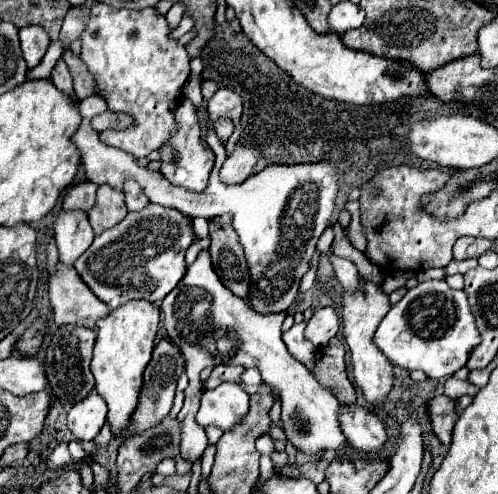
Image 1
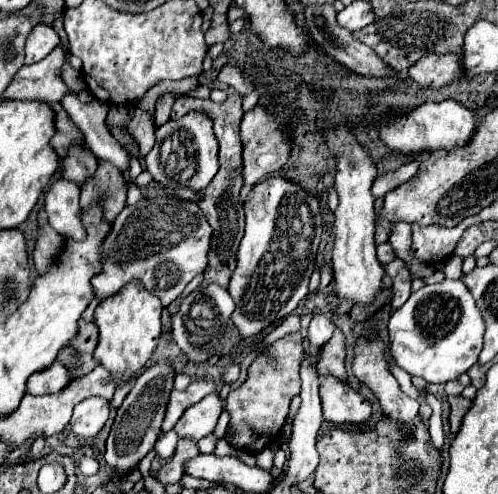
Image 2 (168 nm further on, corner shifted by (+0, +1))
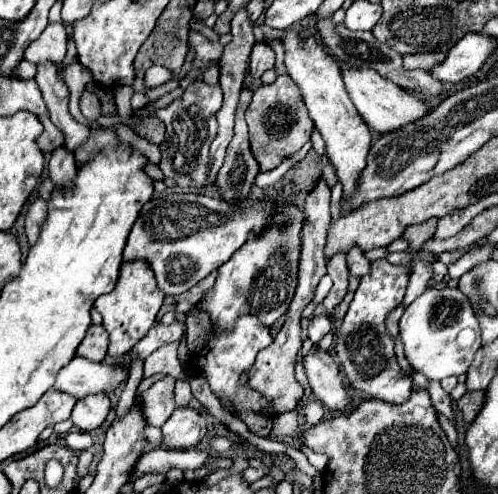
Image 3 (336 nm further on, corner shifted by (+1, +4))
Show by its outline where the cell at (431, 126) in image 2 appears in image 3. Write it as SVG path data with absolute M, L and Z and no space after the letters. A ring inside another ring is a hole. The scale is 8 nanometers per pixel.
M343 69L341 75L343 75L345 89L347 89L355 109L359 111L363 121L369 125L369 129L373 129L379 135L395 131L395 129L399 129L407 123L413 123L413 121L421 119L425 113L429 113L429 107L423 101L419 101L419 97L415 93L405 91L399 85L383 79L377 71L371 71L371 69Z

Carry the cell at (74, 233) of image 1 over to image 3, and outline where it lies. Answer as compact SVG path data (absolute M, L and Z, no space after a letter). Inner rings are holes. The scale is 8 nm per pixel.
M57 147L49 159L49 175L53 179L53 185L71 187L75 179L75 171L77 171L77 163L75 163L73 153L67 151L65 147Z

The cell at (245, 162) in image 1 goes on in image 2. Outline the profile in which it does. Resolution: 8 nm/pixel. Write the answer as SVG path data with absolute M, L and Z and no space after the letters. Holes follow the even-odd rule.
M254 106L248 114L244 114L242 124L240 124L240 138L242 138L242 177L244 185L240 191L240 199L245 202L250 188L258 182L262 182L264 178L270 176L270 172L280 170L288 156L290 156L290 142L280 126L280 122L276 122L274 116L270 116L262 106Z

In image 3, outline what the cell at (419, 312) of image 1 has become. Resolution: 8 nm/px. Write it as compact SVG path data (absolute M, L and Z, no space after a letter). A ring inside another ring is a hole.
M427 289L417 297L403 313L399 321L399 333L405 345L405 357L413 369L423 373L427 379L441 381L443 377L459 377L467 373L475 351L481 345L479 321L473 307L459 289Z

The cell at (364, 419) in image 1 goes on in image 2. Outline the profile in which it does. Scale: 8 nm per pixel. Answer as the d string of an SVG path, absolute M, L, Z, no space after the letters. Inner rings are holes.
M320 376L320 398L324 420L332 424L368 424L372 418L372 406L360 392L350 388L346 382Z

